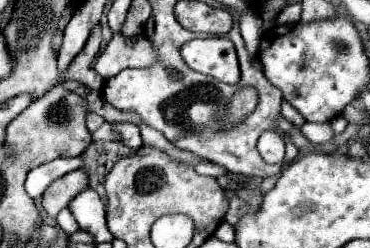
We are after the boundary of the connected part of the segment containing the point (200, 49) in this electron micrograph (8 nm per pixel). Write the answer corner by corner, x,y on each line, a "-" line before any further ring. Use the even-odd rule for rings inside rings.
205,37
187,41
181,45
181,57
193,71
211,75
223,83
237,85
241,79
237,53
229,37

